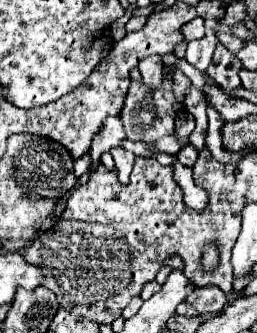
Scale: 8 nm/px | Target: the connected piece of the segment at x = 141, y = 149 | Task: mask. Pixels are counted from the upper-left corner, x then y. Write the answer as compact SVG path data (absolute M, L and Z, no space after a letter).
M124 141L122 143L122 147L124 149L128 149L128 151L132 151L134 155L140 155L140 157L158 157L160 153L156 151L156 153L150 153L150 145L146 145L146 143L132 143L132 141Z

